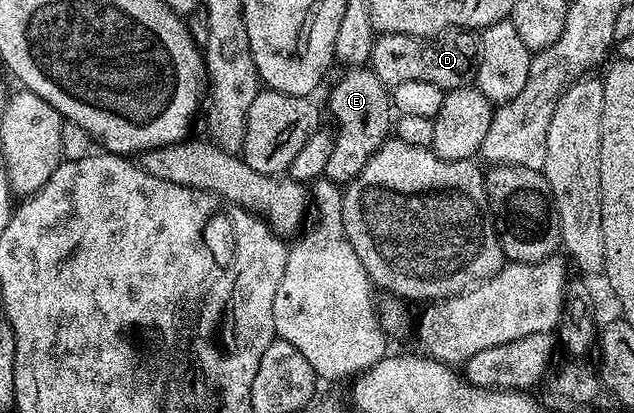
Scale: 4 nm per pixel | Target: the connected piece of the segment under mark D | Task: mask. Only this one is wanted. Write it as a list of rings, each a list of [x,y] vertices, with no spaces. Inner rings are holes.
[[[449,30],[434,36],[385,32],[377,35],[372,46],[370,67],[385,86],[398,82],[434,82],[434,86],[447,90],[469,87],[475,81],[479,61],[480,41],[472,30]]]

